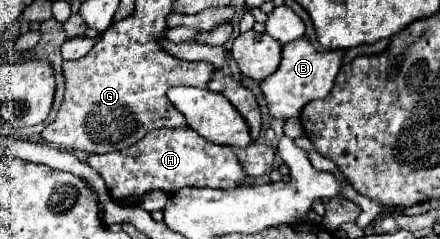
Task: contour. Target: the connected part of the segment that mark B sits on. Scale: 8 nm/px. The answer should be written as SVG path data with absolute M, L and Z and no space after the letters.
M300 37L298 41L284 45L280 67L276 69L276 73L272 73L262 81L262 93L268 101L270 115L280 119L298 117L308 101L326 97L334 87L334 79L342 67L342 59L344 59L344 49L316 51L316 47L306 37Z

